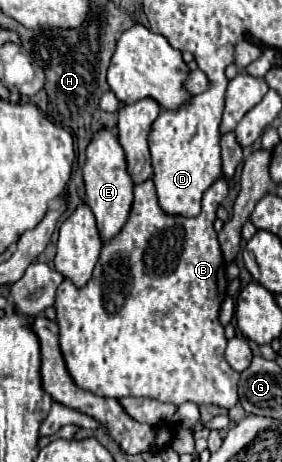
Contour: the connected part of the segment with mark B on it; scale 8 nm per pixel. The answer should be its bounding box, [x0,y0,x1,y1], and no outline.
[56,180,240,410]

